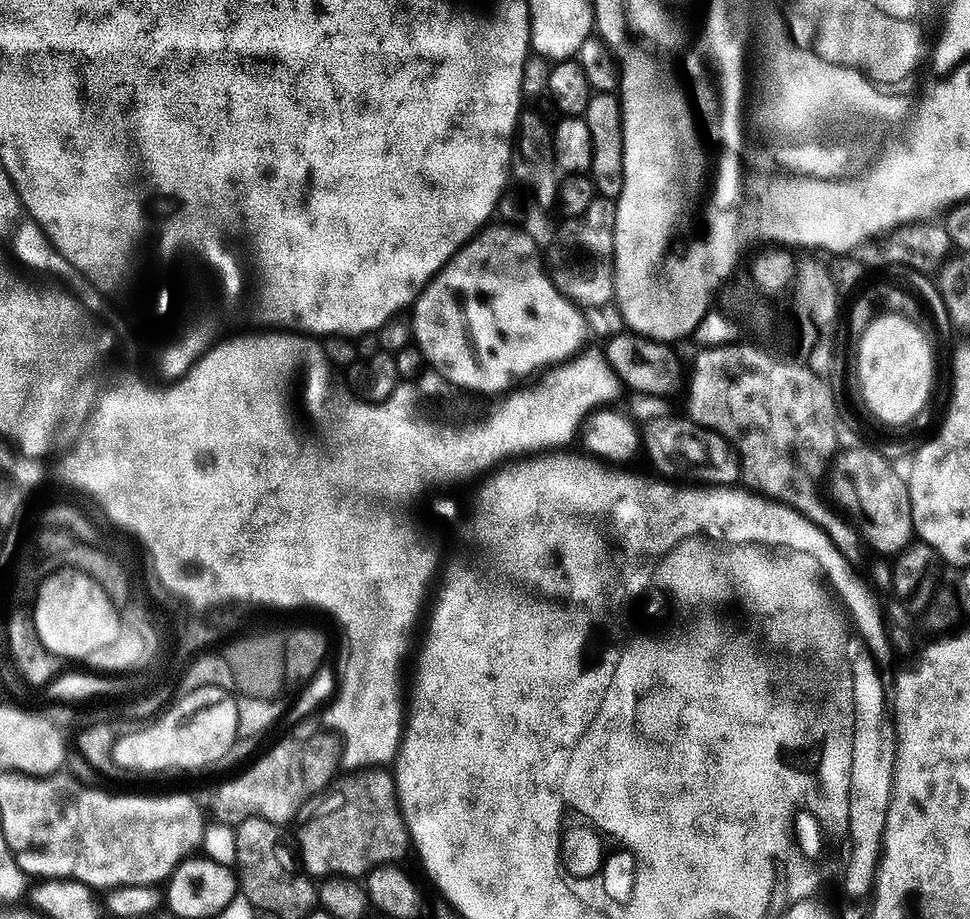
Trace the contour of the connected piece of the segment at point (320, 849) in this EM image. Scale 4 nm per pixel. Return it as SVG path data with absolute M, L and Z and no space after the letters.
M358 770L353 774L348 774L345 780L343 780L343 778L337 779L335 783L325 788L323 792L319 792L317 796L306 801L300 813L296 815L294 827L296 827L296 840L294 836L294 844L298 849L301 865L304 871L313 878L327 878L330 876L364 878L367 877L373 868L376 868L380 864L390 864L399 861L401 859L399 856L402 855L404 851L409 851L410 848L410 837L408 827L404 821L404 811L400 809L400 797L396 794L396 778L395 775L388 770Z

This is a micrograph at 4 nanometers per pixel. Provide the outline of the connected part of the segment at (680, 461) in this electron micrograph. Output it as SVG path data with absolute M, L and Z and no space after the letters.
M660 416L642 428L642 452L657 468L659 475L669 482L683 482L688 486L732 486L740 480L740 461L731 444L717 432L698 426L693 420L680 416Z

